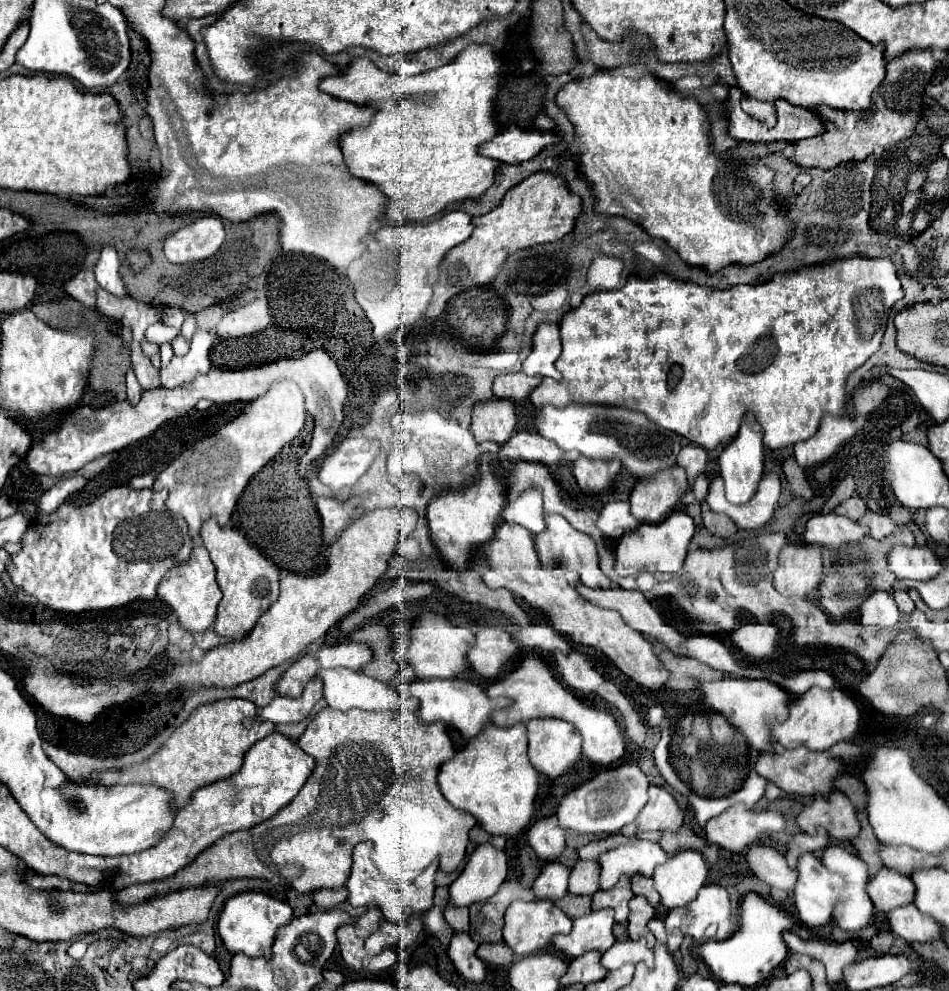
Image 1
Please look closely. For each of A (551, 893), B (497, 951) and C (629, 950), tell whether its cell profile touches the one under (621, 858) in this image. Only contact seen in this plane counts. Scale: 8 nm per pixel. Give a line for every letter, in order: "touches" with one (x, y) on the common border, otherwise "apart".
A: apart
B: apart
C: apart

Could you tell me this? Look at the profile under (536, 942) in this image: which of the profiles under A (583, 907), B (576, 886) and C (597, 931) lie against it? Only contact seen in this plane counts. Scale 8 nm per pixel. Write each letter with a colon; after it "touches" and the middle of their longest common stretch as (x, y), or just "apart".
A: touches (563, 911)
B: apart
C: touches (561, 933)

